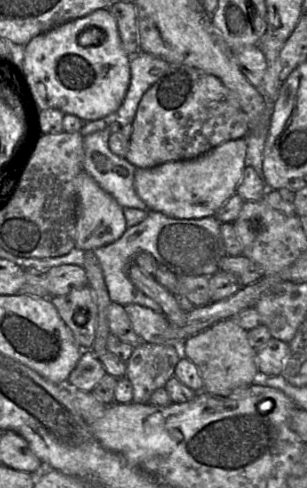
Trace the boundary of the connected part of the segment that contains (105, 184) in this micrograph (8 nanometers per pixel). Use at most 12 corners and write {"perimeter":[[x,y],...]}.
{"perimeter":[[109,125],[83,137],[86,171],[123,208],[148,210],[137,167],[108,146]]}

